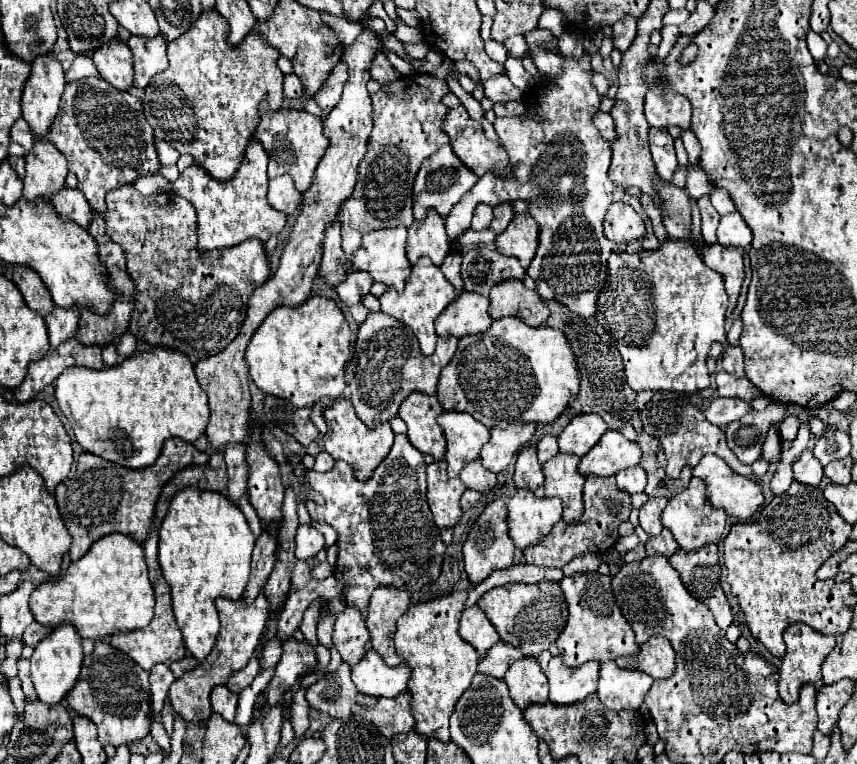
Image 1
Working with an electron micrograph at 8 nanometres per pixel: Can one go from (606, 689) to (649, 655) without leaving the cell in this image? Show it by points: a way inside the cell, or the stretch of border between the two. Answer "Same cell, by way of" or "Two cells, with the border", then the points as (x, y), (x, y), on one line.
Two cells, with the border (616, 660), (616, 664), (621, 669), (636, 669), (637, 671), (642, 671), (644, 674), (650, 675), (654, 680)

